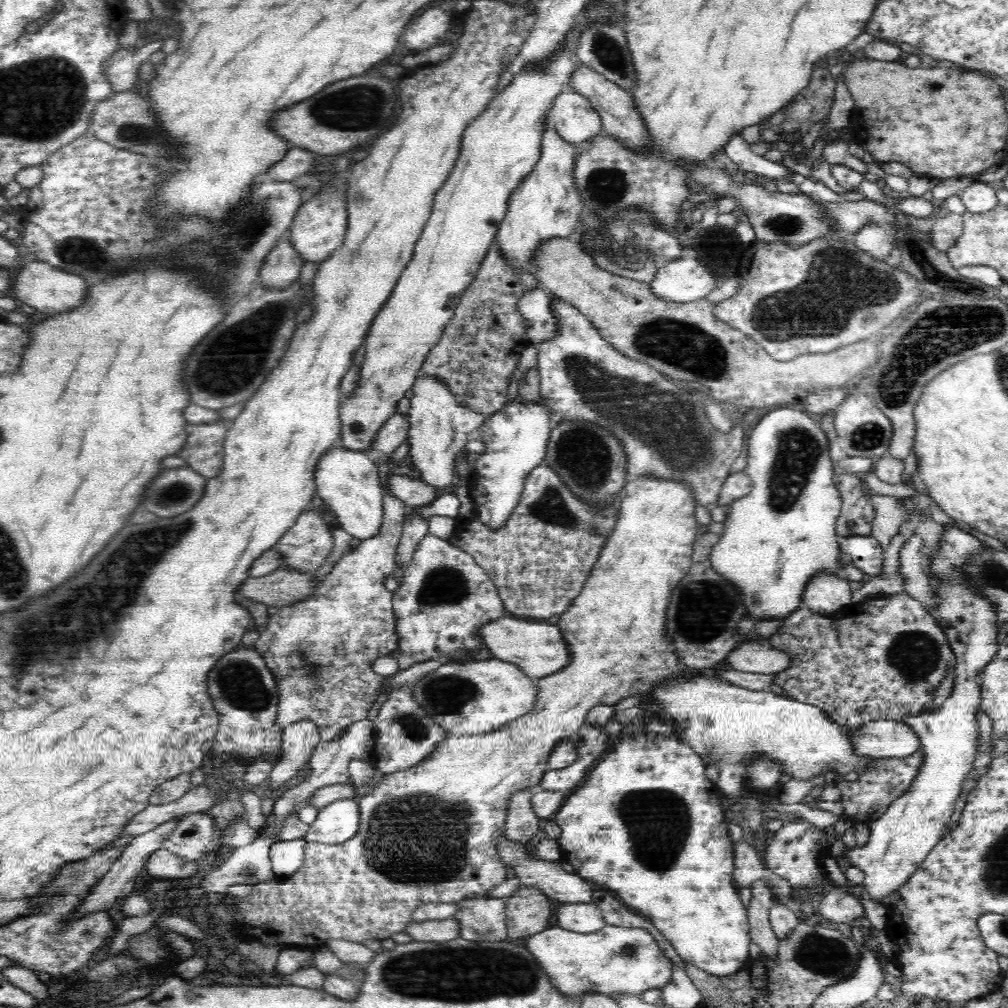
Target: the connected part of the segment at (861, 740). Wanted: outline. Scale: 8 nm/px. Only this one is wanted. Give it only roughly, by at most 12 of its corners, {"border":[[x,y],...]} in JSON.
{"border":[[900,720],[848,730],[857,756],[899,759],[922,749]]}

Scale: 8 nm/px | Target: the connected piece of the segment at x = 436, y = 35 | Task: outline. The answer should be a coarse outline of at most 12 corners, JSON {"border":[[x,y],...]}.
{"border":[[424,12],[404,30],[408,50],[440,46],[451,18]]}

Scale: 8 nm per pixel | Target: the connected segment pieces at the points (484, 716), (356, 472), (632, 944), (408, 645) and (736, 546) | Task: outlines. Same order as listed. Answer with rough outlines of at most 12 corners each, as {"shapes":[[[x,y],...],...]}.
{"shapes":[[[500,659],[444,663],[410,684],[448,734],[489,733],[538,687]],[[332,447],[318,460],[317,495],[338,527],[380,534],[385,493],[374,456]],[[548,927],[525,947],[566,998],[641,994],[673,962],[643,928]],[[428,534],[401,572],[399,670],[485,654],[506,607],[474,558]],[[818,418],[746,436],[752,490],[710,565],[747,617],[784,621],[840,572],[842,499]]]}

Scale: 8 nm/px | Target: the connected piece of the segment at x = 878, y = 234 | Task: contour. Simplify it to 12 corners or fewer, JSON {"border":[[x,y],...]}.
{"border":[[868,222],[856,234],[856,246],[878,260],[895,247],[890,230]]}

